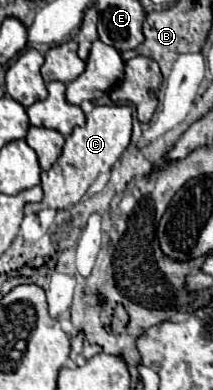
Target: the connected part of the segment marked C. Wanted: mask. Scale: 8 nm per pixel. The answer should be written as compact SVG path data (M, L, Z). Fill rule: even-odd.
M116 104L116 106L94 106L92 112L86 114L86 124L78 126L64 142L62 154L52 164L50 170L42 172L42 190L44 198L36 204L26 204L24 212L32 214L42 208L68 208L80 202L80 198L86 194L88 186L96 180L96 176L104 170L110 170L112 164L120 158L120 154L130 144L132 134L132 108L128 104Z

